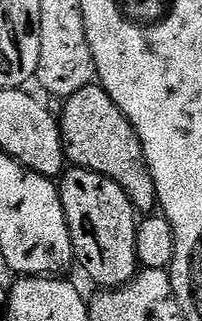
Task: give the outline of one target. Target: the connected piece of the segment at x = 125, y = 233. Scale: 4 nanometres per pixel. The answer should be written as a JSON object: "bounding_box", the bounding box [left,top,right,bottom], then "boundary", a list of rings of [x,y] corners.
{"bounding_box":[58,168,140,288],"boundary":[[[70,168],[61,175],[58,191],[60,204],[64,206],[64,216],[68,220],[68,232],[72,236],[72,248],[77,265],[82,265],[90,273],[91,280],[98,285],[96,286],[98,288],[120,287],[132,281],[140,270],[136,252],[139,219],[124,188],[120,188],[120,184],[116,184],[112,179],[100,176],[91,170]]]}

